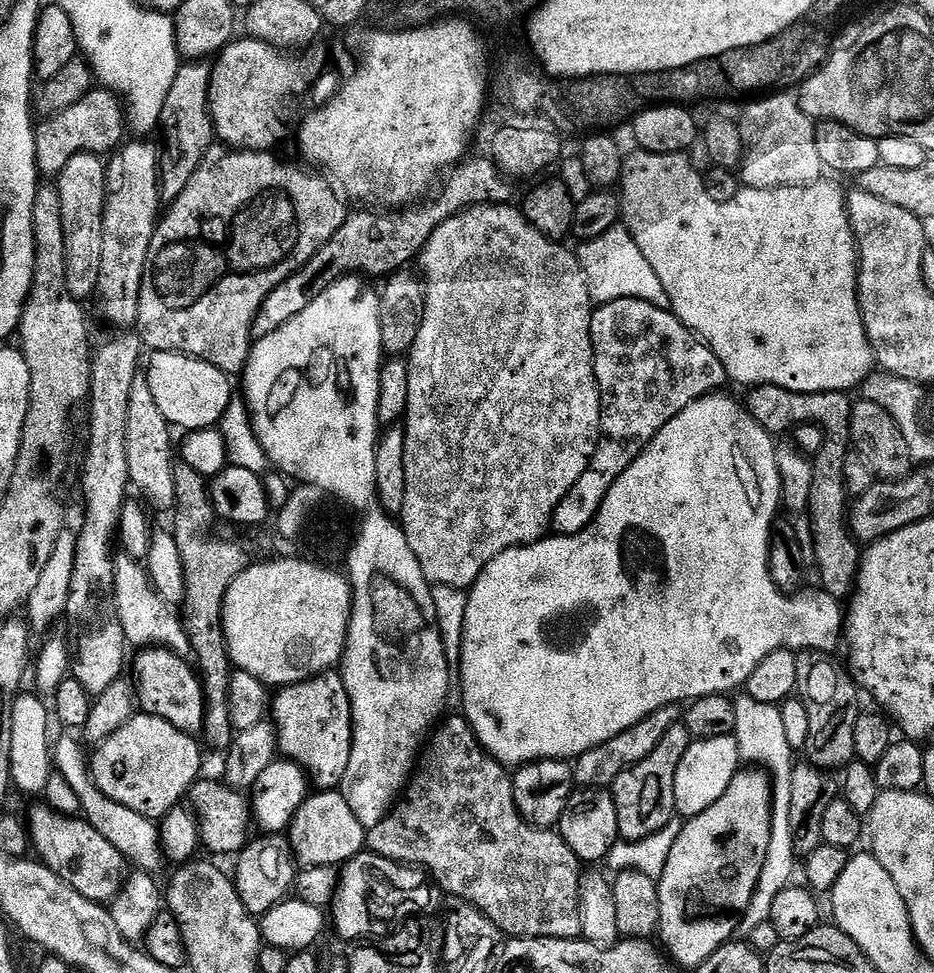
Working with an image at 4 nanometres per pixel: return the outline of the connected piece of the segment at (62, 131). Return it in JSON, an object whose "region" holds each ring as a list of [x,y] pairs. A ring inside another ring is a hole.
{"region":[[[93,90],[69,109],[62,110],[56,116],[49,116],[43,121],[44,125],[36,128],[36,166],[53,178],[59,177],[60,172],[70,158],[78,154],[105,154],[121,147],[125,139],[126,108],[118,104],[115,93],[110,90]]]}

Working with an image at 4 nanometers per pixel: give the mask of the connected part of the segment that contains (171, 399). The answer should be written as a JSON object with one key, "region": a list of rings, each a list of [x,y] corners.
{"region":[[[180,352],[151,353],[146,360],[146,379],[162,416],[173,429],[184,428],[199,432],[201,428],[215,429],[221,423],[227,404],[234,393],[229,373],[210,362],[186,356]]]}

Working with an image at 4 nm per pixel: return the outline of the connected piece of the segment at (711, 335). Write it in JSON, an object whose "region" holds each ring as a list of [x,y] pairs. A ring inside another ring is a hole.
{"region":[[[636,150],[623,161],[623,175],[619,187],[624,187],[622,193],[622,220],[628,232],[638,242],[638,250],[646,258],[649,269],[656,276],[663,295],[668,295],[667,303],[671,311],[676,313],[684,325],[696,333],[707,344],[708,349],[722,362],[728,371],[729,381],[737,380],[740,384],[755,386],[769,384],[780,386],[795,392],[848,392],[859,389],[864,380],[877,367],[876,354],[868,341],[864,316],[860,312],[860,289],[858,277],[860,274],[860,254],[856,243],[856,231],[848,217],[848,202],[845,189],[836,184],[821,182],[808,188],[750,188],[741,187],[738,198],[730,202],[714,202],[708,193],[705,177],[688,161],[684,154],[669,154],[663,156],[657,152]]]}

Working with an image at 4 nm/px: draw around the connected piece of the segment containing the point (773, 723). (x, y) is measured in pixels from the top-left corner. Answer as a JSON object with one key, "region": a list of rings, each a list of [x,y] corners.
{"region":[[[742,694],[735,699],[735,730],[733,735],[738,742],[741,759],[752,762],[754,766],[762,767],[772,776],[772,826],[770,836],[770,850],[767,862],[763,866],[763,874],[760,875],[759,886],[746,910],[748,926],[755,927],[765,921],[770,915],[770,904],[773,899],[785,888],[791,885],[791,880],[796,870],[796,856],[798,850],[794,846],[793,830],[795,825],[790,822],[790,802],[793,801],[794,749],[788,744],[784,723],[782,723],[782,711],[770,703],[758,702],[750,695]]]}

